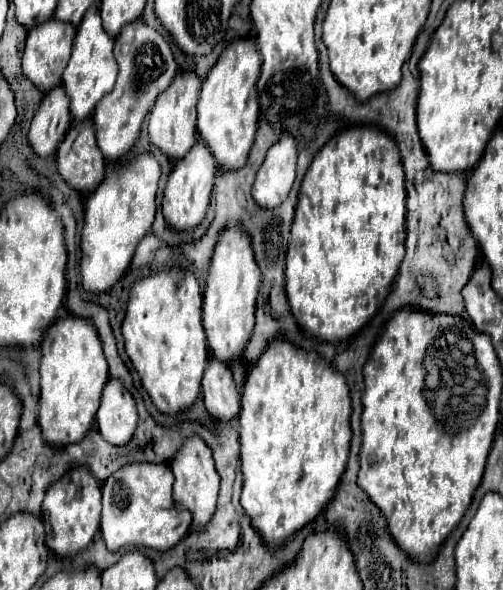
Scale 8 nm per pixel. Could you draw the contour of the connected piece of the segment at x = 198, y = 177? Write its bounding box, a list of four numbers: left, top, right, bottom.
[161,141,217,231]

